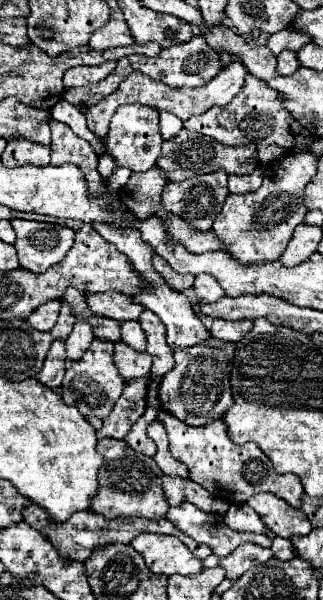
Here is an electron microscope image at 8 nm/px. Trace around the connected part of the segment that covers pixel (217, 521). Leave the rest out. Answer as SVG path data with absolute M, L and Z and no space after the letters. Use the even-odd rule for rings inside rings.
M183 501L177 507L169 507L165 515L177 529L187 533L199 543L205 543L213 549L213 555L227 557L243 543L257 543L261 547L271 547L271 539L267 535L257 533L237 533L227 527L221 515L209 515L197 509L195 505Z

